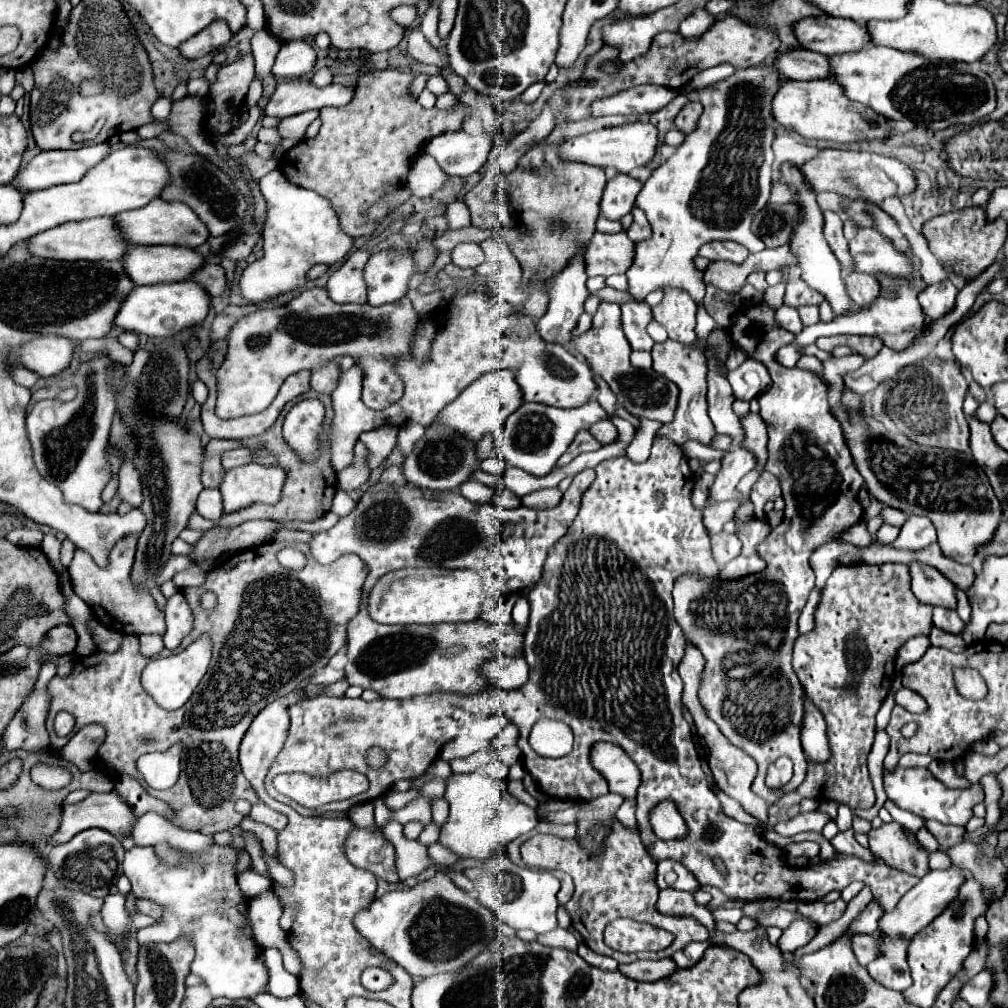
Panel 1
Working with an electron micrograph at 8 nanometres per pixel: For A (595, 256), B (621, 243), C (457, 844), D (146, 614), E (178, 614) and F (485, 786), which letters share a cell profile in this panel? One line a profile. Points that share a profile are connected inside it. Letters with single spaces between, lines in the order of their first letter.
A B
C F
D
E

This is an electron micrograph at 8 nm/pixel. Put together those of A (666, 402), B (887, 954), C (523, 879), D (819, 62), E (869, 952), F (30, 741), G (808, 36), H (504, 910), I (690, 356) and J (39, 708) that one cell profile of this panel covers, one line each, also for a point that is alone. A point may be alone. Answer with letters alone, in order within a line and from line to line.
A
B
C H
D
E
F J
G
I

